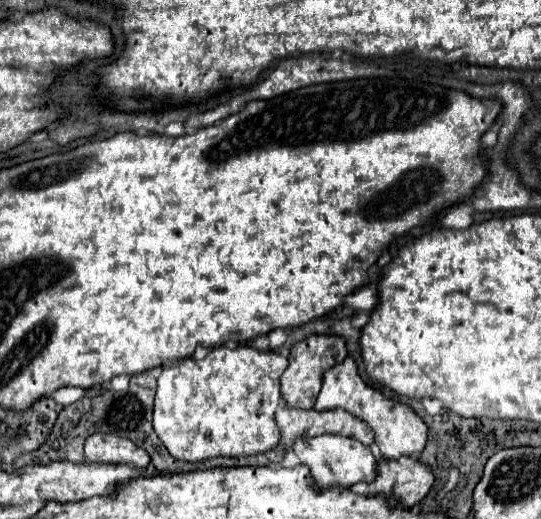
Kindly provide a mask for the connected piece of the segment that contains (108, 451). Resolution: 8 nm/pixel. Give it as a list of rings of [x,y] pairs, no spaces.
[[[93,434],[85,440],[85,458],[87,462],[109,462],[109,464],[129,464],[133,462],[139,468],[149,464],[149,454],[135,446],[129,438],[115,434]]]

